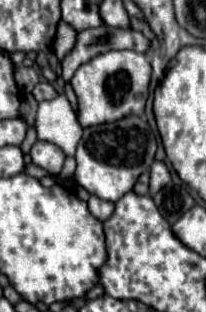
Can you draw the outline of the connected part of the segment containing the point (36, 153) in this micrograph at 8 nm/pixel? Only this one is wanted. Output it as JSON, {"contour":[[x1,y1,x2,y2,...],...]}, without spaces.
{"contour":[[36,141,30,149,32,163,46,169,52,175,58,175,64,165,64,153,60,147,48,143,48,141]]}

